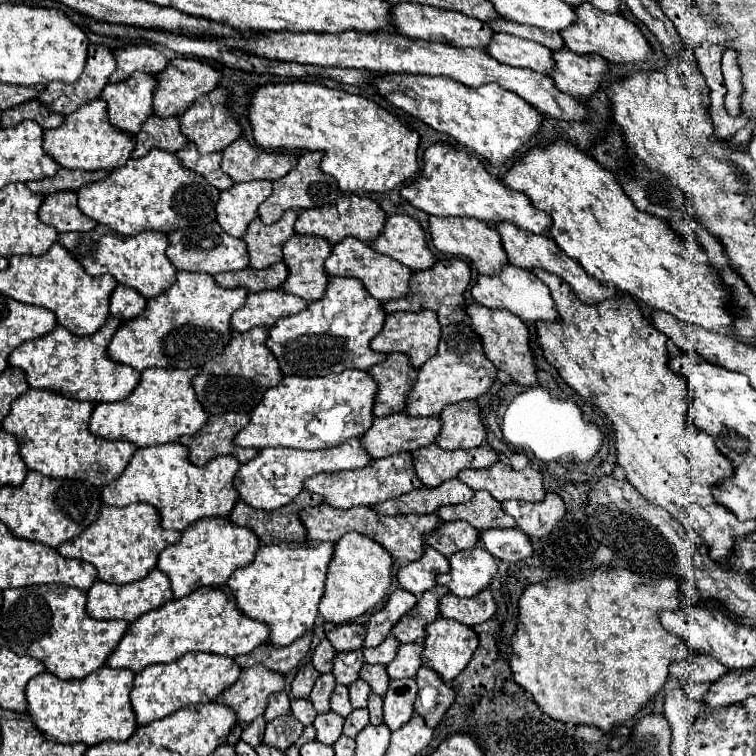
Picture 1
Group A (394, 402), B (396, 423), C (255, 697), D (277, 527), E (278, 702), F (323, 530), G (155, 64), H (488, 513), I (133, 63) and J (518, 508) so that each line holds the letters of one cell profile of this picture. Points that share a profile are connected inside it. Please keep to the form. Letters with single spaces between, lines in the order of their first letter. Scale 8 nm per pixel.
A
B
C
D
E
F
G I
H
J

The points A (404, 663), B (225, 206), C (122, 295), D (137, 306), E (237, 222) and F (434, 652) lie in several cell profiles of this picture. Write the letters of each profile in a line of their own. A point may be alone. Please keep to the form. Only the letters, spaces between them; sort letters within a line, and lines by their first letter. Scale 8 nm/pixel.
A
B E
C D
F

